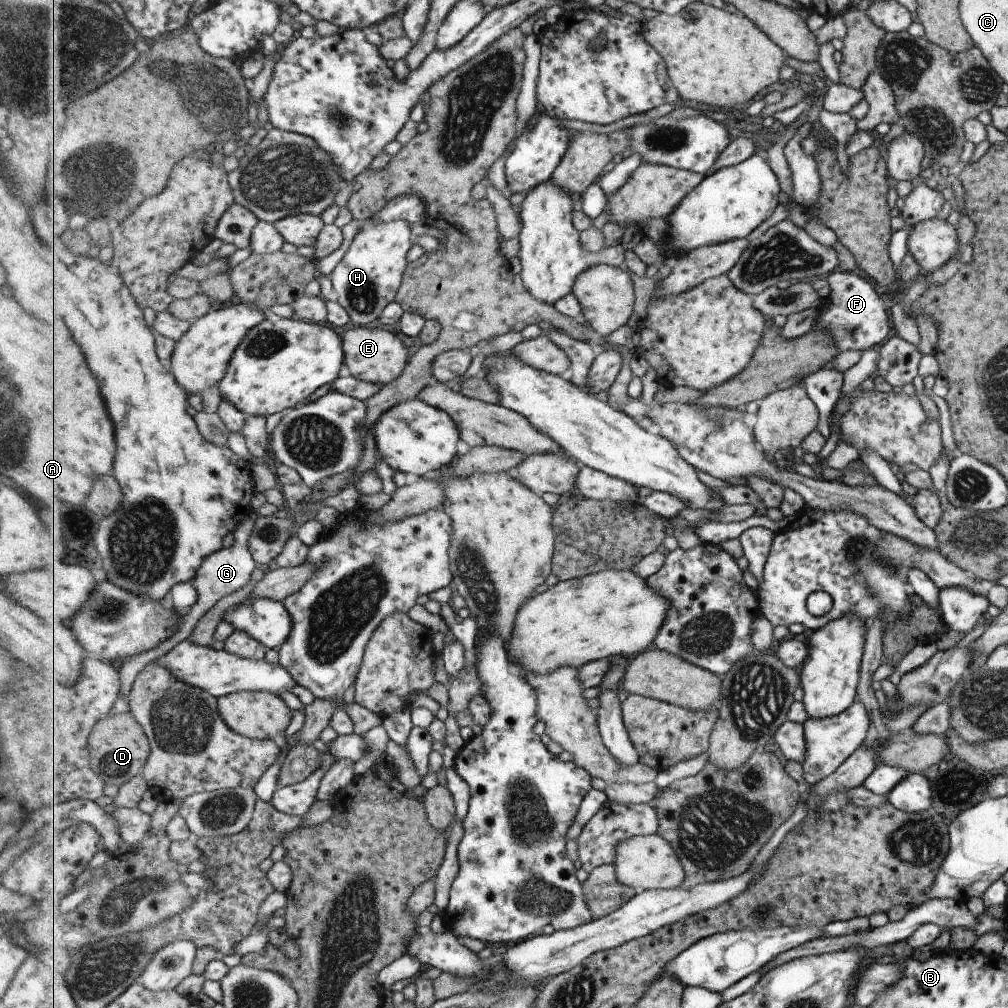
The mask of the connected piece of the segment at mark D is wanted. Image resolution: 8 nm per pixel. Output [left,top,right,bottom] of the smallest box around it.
[89,711,150,788]

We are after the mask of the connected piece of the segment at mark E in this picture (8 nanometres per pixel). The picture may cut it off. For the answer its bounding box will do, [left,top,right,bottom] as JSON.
[341,326,409,384]

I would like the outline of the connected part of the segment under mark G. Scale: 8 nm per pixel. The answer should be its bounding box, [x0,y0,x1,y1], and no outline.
[119,512,259,696]

